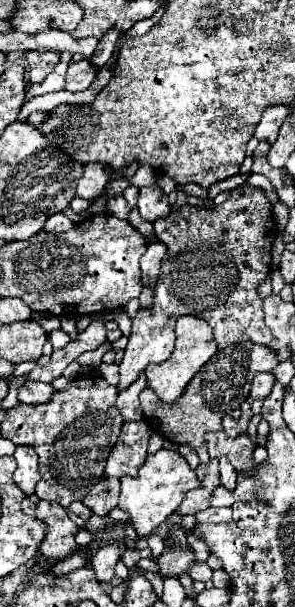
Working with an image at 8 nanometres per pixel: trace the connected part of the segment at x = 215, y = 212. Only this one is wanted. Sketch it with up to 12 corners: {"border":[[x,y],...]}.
{"border":[[264,190],[156,220],[168,248],[138,310],[126,390],[175,346],[182,314],[220,350],[268,346],[260,284],[276,236]]}

